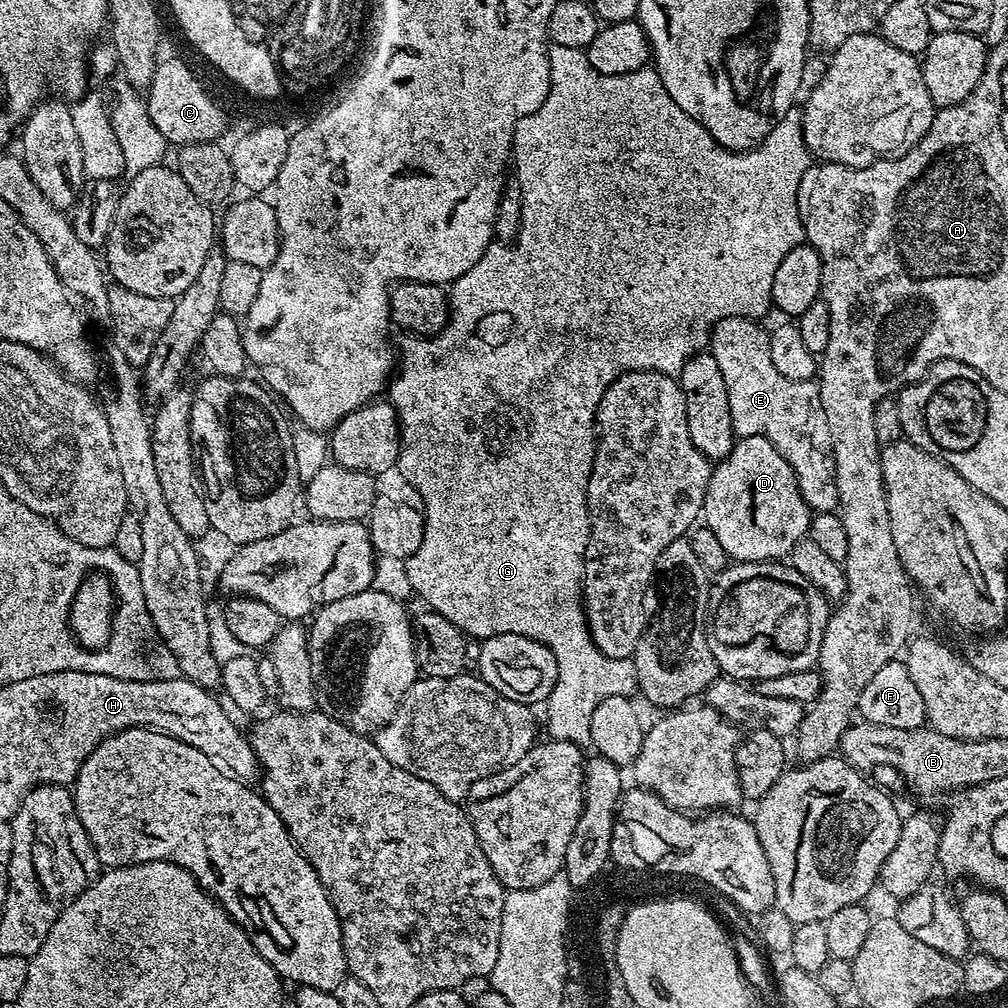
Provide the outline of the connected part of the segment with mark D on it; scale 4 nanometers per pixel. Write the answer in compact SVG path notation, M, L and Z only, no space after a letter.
M742 436L737 439L727 458L712 469L702 520L710 530L714 530L718 542L722 542L722 550L726 550L729 561L763 564L791 557L797 542L807 537L813 515L812 509L802 498L802 490L798 490L798 478L790 462L786 462L786 458L782 458L782 454L778 454L778 450L766 438Z

